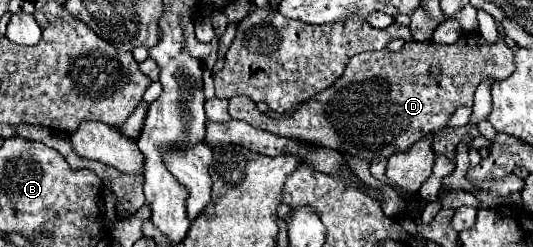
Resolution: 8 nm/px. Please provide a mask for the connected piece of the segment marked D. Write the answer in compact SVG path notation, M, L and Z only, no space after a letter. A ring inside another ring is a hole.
M466 33L460 37L458 43L444 45L444 47L436 47L430 41L424 41L424 43L410 41L398 53L390 53L382 49L382 51L368 51L368 53L354 55L348 61L342 77L338 77L334 85L330 85L322 93L316 93L306 103L302 103L294 111L294 115L288 115L284 119L272 119L266 113L260 113L256 109L256 103L244 95L230 99L230 115L258 129L266 129L274 135L310 141L314 145L324 145L358 159L366 159L366 161L372 161L378 157L388 159L390 155L406 151L422 135L444 129L458 107L472 107L474 91L478 83L482 81L482 77L494 77L500 81L510 77L514 69L516 69L514 51L502 39L496 45L488 45L480 35L470 33L470 43L468 43L468 33Z

